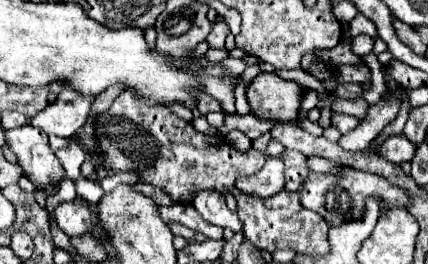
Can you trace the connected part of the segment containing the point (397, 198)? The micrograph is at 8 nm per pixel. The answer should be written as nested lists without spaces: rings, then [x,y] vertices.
[[[340,168],[334,174],[316,174],[316,172],[308,172],[302,190],[300,190],[300,204],[304,204],[304,208],[320,212],[322,218],[328,222],[328,226],[340,226],[346,220],[354,220],[364,212],[364,200],[370,196],[382,196],[384,198],[384,208],[398,208],[398,206],[408,206],[408,194],[396,186],[392,186],[388,180],[384,180],[382,176],[370,174],[370,172],[362,172],[362,170],[354,170],[354,168]]]

